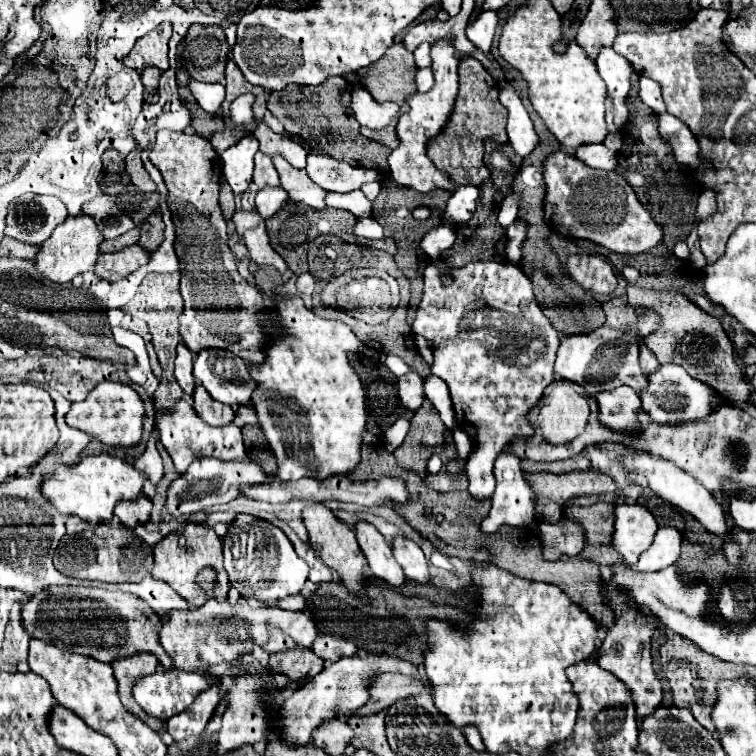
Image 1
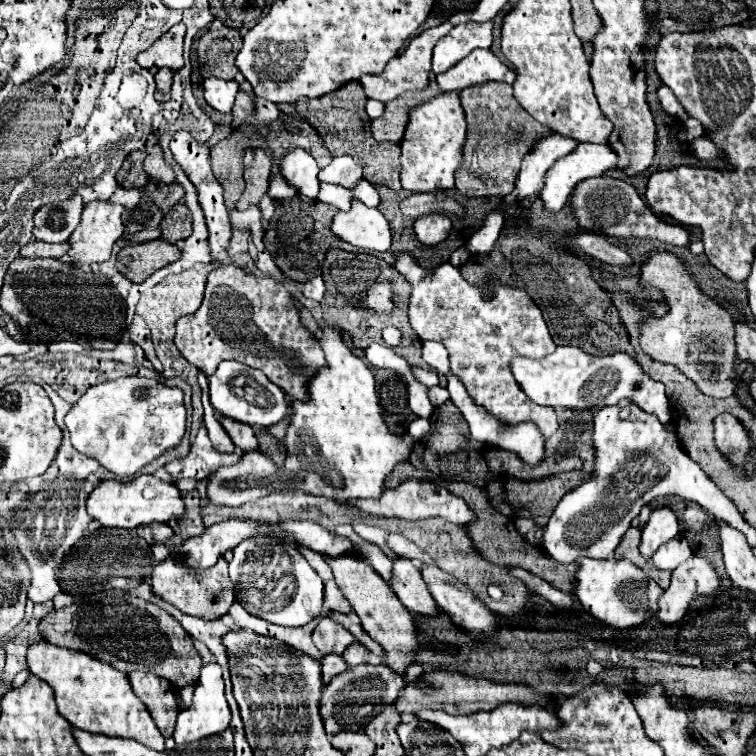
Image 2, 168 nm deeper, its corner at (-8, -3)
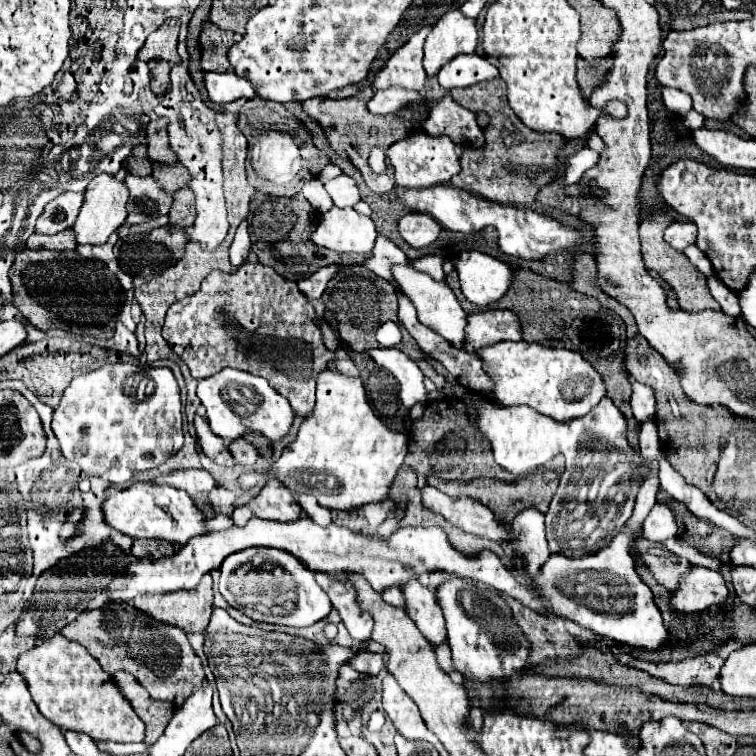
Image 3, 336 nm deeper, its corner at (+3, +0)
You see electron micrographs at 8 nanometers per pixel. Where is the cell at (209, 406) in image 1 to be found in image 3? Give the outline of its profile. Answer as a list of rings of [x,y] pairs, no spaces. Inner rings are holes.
[[[233,440],[229,444],[229,452],[233,454],[235,462],[237,464],[243,464],[243,466],[253,466],[255,460],[257,460],[257,450],[253,444],[249,444],[247,440]]]

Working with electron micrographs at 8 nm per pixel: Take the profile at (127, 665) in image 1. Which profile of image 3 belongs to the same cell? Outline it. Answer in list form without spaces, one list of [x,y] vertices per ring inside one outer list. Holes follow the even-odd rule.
[[[117,672],[113,676],[115,684],[121,688],[123,696],[131,702],[135,714],[145,722],[147,732],[145,732],[145,742],[153,744],[159,740],[159,736],[163,734],[165,726],[169,724],[175,706],[169,702],[159,702],[153,700],[149,696],[149,692],[145,692],[145,688],[141,688],[141,684],[137,684],[137,680],[133,680],[133,676],[129,676],[129,672]]]

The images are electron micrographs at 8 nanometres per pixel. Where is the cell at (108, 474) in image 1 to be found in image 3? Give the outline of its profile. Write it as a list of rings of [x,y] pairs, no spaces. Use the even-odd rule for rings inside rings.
[[[135,482],[125,490],[117,490],[103,502],[105,522],[131,538],[161,538],[165,542],[187,544],[189,538],[205,534],[203,516],[187,492],[155,482]]]

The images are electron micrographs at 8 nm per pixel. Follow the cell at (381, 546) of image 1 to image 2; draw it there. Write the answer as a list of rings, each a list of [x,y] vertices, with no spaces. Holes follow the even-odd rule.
[[[400,557],[394,563],[394,577],[392,577],[392,589],[402,601],[406,609],[410,609],[414,615],[420,617],[436,617],[440,615],[440,609],[436,601],[432,599],[420,569],[410,561]]]

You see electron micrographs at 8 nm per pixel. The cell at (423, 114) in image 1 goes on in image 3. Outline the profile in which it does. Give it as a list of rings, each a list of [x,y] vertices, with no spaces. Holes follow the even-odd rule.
[[[421,130],[421,134],[409,134],[407,138],[401,138],[385,154],[395,170],[397,186],[403,188],[427,188],[427,186],[447,184],[451,176],[461,170],[459,166],[461,148],[445,134],[431,136],[425,130]]]

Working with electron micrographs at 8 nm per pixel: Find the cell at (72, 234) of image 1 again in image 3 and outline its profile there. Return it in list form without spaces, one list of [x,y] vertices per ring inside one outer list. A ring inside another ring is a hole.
[[[109,174],[95,176],[85,190],[85,204],[81,206],[81,212],[79,212],[75,226],[73,226],[77,244],[103,246],[107,242],[107,238],[125,222],[125,218],[127,218],[127,208],[125,208],[127,198],[129,198],[129,190],[125,188],[123,182],[117,182]]]

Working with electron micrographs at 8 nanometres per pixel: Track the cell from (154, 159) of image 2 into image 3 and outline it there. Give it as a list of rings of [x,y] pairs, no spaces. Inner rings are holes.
[[[155,118],[147,124],[147,158],[155,164],[175,164],[177,158],[169,150],[167,118]]]

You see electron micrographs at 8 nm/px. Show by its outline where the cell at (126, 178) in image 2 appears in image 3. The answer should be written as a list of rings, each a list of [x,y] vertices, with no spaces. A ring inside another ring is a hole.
[[[137,144],[133,150],[131,150],[131,156],[125,160],[125,170],[127,174],[135,174],[135,176],[147,176],[151,174],[151,162],[145,154],[145,144]]]

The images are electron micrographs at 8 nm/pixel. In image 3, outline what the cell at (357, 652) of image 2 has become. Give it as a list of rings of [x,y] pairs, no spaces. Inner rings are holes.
[[[359,652],[357,656],[353,656],[353,660],[349,660],[349,666],[361,674],[377,676],[379,670],[383,668],[383,656],[371,652]]]

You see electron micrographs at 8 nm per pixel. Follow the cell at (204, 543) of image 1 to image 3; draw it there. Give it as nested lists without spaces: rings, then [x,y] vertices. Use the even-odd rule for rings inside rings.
[[[205,574],[193,592],[181,590],[171,594],[145,594],[135,598],[133,604],[155,620],[173,624],[187,632],[205,630],[213,612],[211,574]]]

